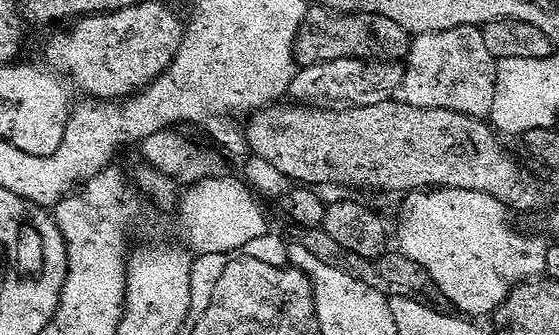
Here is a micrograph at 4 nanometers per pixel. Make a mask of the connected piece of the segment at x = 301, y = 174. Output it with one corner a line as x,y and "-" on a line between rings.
387,100
378,104
368,104
367,106
351,106
345,108
332,108
336,110
324,109
318,104
271,104
263,106
262,109
253,111
245,123
244,133
246,145
249,153
256,157
262,157
268,164
278,168
289,180
298,184
309,184
314,188
323,188
331,182
334,186
371,186
374,190
402,190
401,192
421,191
423,188
446,187
448,189
470,189
476,192
487,193
509,208
515,210
534,210
542,202
542,186
538,183
538,178
526,166
521,166
512,155
506,151
506,146
501,142
503,139
496,133
493,125
489,121
473,118
460,112
452,112
448,108
420,108
401,100

